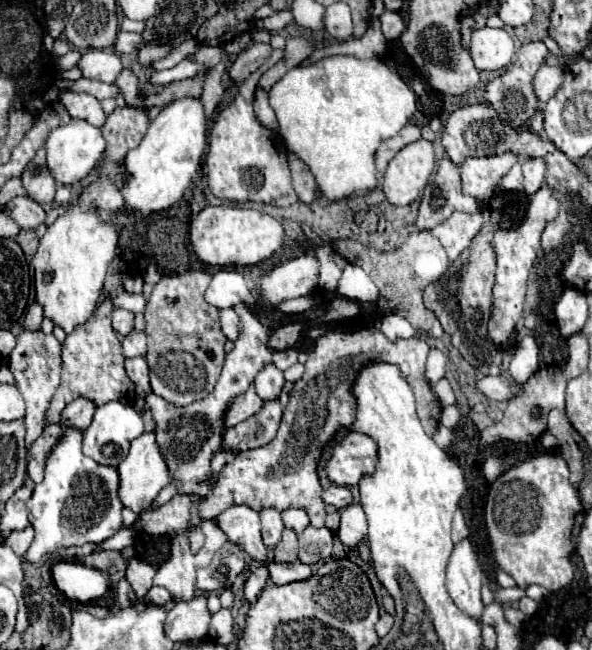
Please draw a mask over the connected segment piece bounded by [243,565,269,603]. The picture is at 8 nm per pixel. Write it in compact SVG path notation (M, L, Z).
M259 565L251 575L249 575L249 579L247 579L247 583L245 583L245 589L243 589L243 599L247 601L247 603L253 603L255 599L257 599L257 595L261 593L261 589L265 587L265 583L267 583L267 569L263 567L263 565Z

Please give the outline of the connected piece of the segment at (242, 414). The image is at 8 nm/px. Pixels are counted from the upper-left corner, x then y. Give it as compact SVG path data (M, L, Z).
M251 385L243 395L233 397L229 407L225 409L225 413L223 413L223 427L225 427L225 431L229 427L235 427L237 423L249 419L251 415L261 411L261 407L263 407L263 399L255 393L255 387Z

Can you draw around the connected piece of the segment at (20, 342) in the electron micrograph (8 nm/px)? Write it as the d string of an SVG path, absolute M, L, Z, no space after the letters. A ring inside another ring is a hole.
M25 329L17 337L17 345L11 353L9 359L9 369L17 381L17 389L21 391L27 413L25 413L25 423L27 423L27 447L41 435L45 423L45 411L49 407L49 399L53 397L57 385L59 385L59 375L61 375L61 343L55 339L55 335L47 335L41 329L31 331Z

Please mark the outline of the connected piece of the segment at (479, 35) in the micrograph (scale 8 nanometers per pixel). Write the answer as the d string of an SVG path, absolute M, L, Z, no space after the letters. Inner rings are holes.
M483 27L471 35L471 57L479 71L499 71L513 59L515 45L505 29Z

